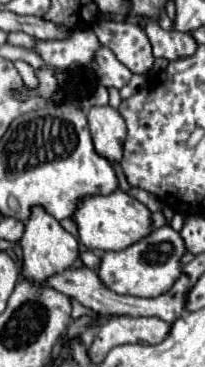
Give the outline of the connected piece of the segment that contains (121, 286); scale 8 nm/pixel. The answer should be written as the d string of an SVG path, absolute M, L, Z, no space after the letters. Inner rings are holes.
M164 226L156 228L152 236L132 244L132 248L120 252L104 252L96 274L100 276L102 284L116 294L154 298L160 292L166 292L174 284L176 276L180 276L180 256L184 252L186 248L180 234L170 226Z

